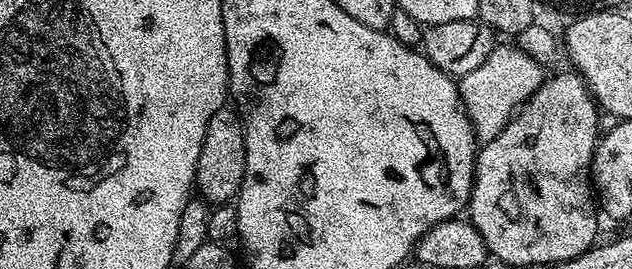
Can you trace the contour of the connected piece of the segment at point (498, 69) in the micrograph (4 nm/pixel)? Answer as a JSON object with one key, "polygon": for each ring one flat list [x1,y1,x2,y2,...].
{"polygon":[[499,43,492,48,490,56,478,68,459,79,460,100,479,143,489,142,502,132,516,109,523,106,526,99,540,87,544,79,542,70,543,65,525,53,521,47]]}

